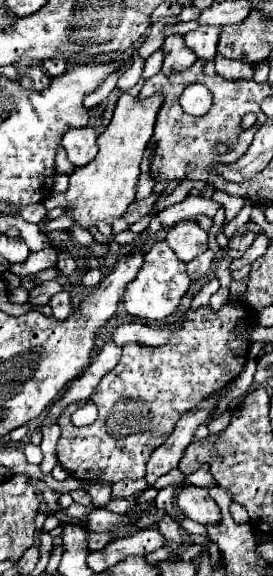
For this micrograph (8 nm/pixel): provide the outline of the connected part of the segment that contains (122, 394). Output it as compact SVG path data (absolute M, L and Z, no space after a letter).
M225 302L221 310L211 312L209 306L201 306L199 310L187 310L183 318L183 326L175 332L175 336L157 348L141 346L141 344L125 344L123 356L117 366L103 376L97 386L97 394L91 402L97 406L99 416L89 426L73 426L71 414L79 408L79 404L67 406L67 410L57 420L61 428L61 438L57 442L57 458L61 466L71 472L71 476L87 482L119 482L119 480L139 480L145 476L145 464L151 452L165 442L165 438L173 432L175 422L187 412L193 410L201 400L209 394L221 390L233 378L237 378L243 370L249 342L245 340L245 332L249 322L245 318L249 312L241 302Z

